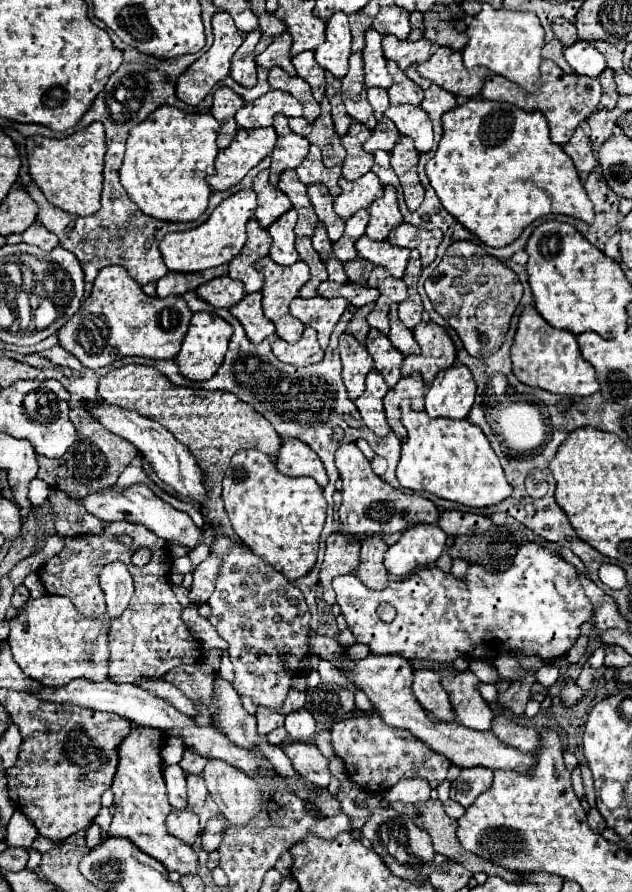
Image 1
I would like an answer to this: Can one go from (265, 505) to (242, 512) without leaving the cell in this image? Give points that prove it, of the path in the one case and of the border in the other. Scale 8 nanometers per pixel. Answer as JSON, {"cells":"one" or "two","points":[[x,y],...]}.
{"cells":"one","points":[[251,501]]}

